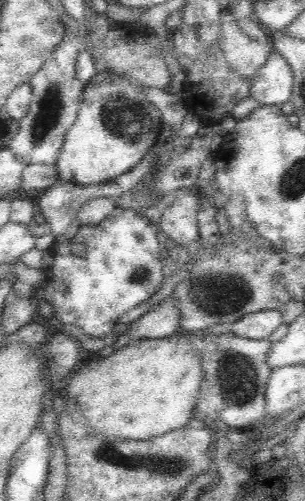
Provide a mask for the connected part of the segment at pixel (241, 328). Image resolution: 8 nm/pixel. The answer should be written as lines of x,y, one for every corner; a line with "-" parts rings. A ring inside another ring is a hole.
279,308
255,311
231,323
230,331
241,338
266,339
281,323
283,317

